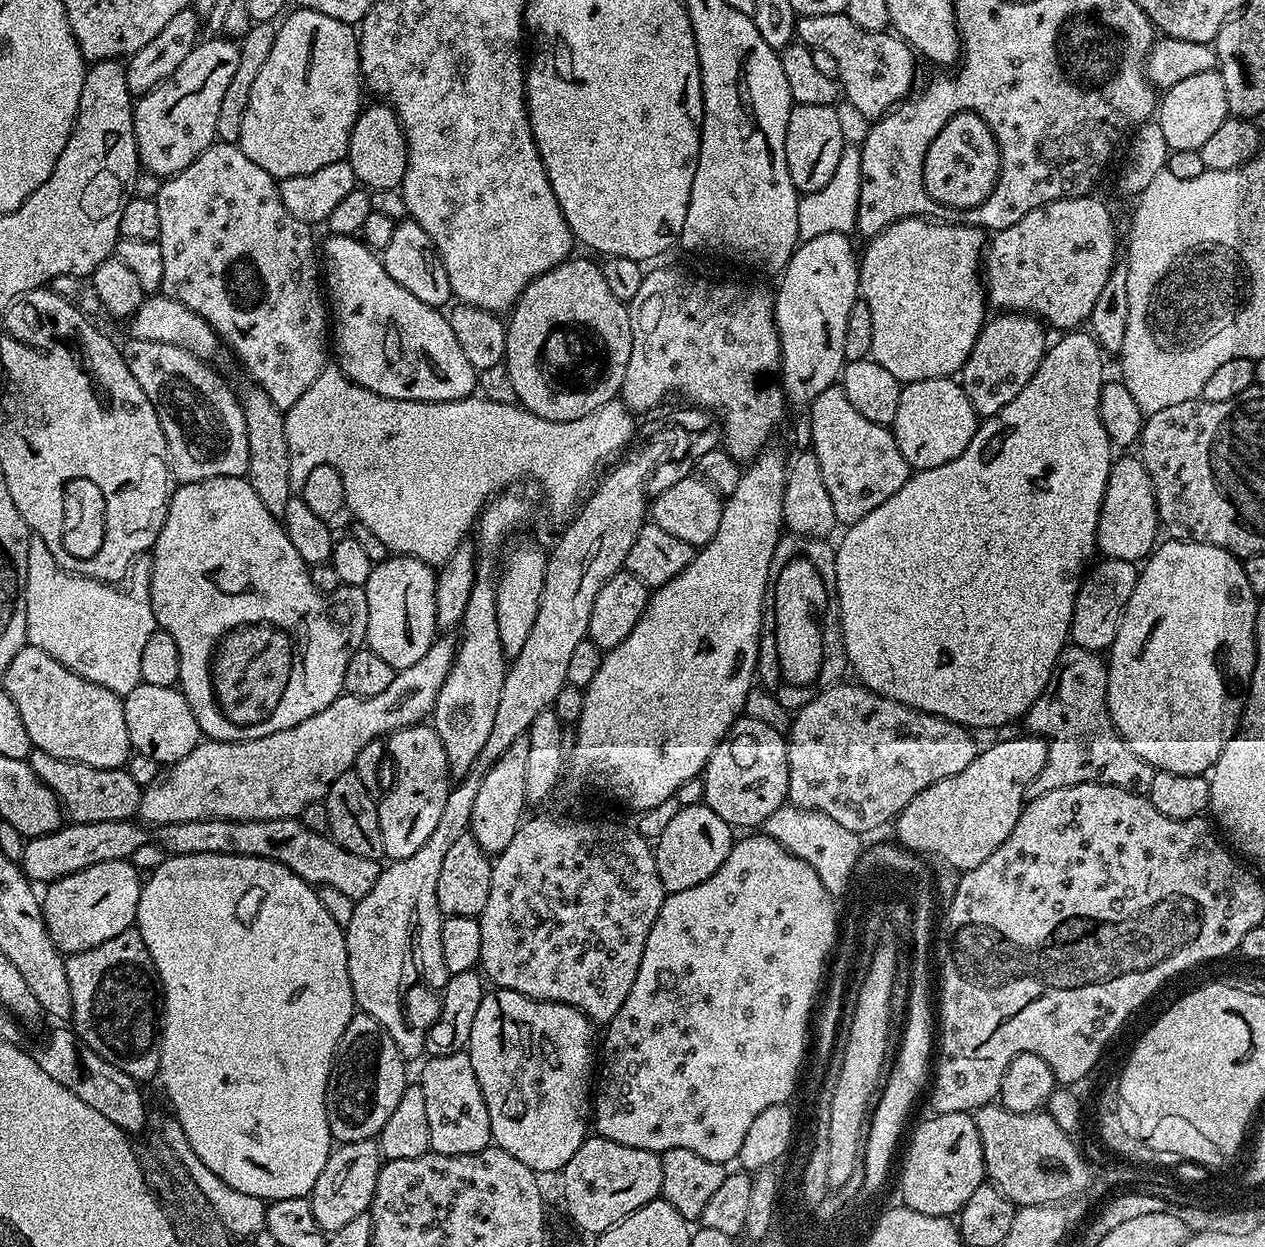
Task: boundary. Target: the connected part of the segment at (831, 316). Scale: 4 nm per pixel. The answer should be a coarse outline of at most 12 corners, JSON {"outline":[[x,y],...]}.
{"outline":[[843,232],[796,245],[774,288],[785,397],[844,370],[860,266]]}

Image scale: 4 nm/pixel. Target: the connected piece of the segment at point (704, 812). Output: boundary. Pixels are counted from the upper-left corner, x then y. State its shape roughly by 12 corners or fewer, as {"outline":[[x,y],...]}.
{"outline":[[704,802],[654,841],[665,893],[690,890],[726,862],[734,829]]}

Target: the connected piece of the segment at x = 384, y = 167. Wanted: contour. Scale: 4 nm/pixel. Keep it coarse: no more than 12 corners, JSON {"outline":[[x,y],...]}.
{"outline":[[372,102],[346,157],[365,189],[399,189],[408,144],[396,113]]}

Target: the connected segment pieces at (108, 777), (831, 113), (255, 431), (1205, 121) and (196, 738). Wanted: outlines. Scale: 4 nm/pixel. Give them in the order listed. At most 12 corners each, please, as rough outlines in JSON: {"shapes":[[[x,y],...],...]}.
{"shapes":[[[33,751],[34,774],[77,824],[131,820],[142,788],[124,768]],[[796,104],[786,166],[797,193],[822,190],[846,140],[831,104]],[[248,382],[246,479],[266,510],[293,499],[284,412]],[[1216,70],[1158,100],[1171,150],[1199,150],[1229,119]],[[179,687],[123,697],[133,749],[161,766],[201,743]]]}

